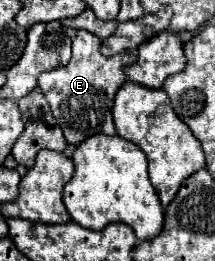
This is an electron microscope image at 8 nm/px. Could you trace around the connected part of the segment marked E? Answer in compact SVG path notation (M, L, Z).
M64 28L64 32L72 38L72 60L68 66L60 66L52 72L44 72L38 78L38 88L46 96L52 116L64 130L64 138L68 144L78 146L82 140L94 134L116 134L112 122L112 104L114 94L126 82L122 54L106 58L100 54L100 38L88 30Z

